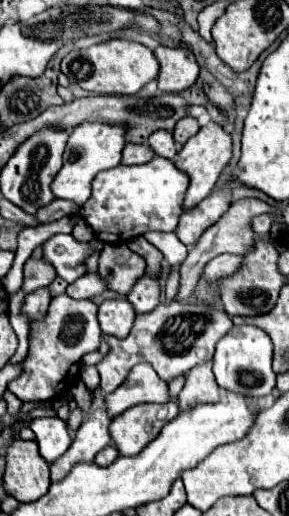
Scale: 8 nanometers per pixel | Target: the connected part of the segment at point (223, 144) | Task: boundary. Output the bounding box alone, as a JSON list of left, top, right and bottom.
[174,121,232,209]

